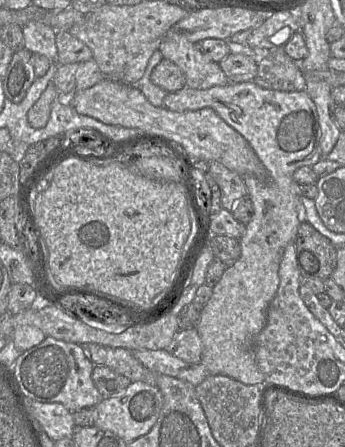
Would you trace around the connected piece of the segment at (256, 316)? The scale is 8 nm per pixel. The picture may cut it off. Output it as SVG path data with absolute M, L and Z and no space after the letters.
M246 81L246 82L229 82L226 85L217 85L207 89L193 89L185 86L184 88L175 91L168 92L163 100L164 106L172 111L186 111L186 110L198 110L202 108L212 108L228 125L230 125L233 129L239 132L251 145L263 165L266 167L269 173L269 181L260 181L256 177L252 175L244 175L242 176L245 186L248 191L248 198L251 200L254 208L253 217L250 222L246 225L246 230L244 235L239 239L241 246L241 255L239 259L232 265L227 266L224 274L222 275L220 281L213 288L213 293L211 295L208 303L203 307L202 312L200 314L200 319L198 325L196 327L198 334L202 340L202 358L201 363L206 367L209 375L226 375L233 379L236 379L243 384L246 385L264 385L264 375L259 370L255 362L255 354L254 354L254 344L255 339L259 335L259 333L263 330L267 322L267 311L268 307L274 298L278 287L279 287L279 265L284 253L286 246L296 239L297 230L299 224L304 221L304 208L300 202L300 185L293 179L293 173L296 169L302 166L312 166L317 163L321 158L320 152L320 126L318 122L318 113L316 109L316 105L306 92L306 90L302 91L278 91L278 90L269 90L264 89L258 86L254 81Z

